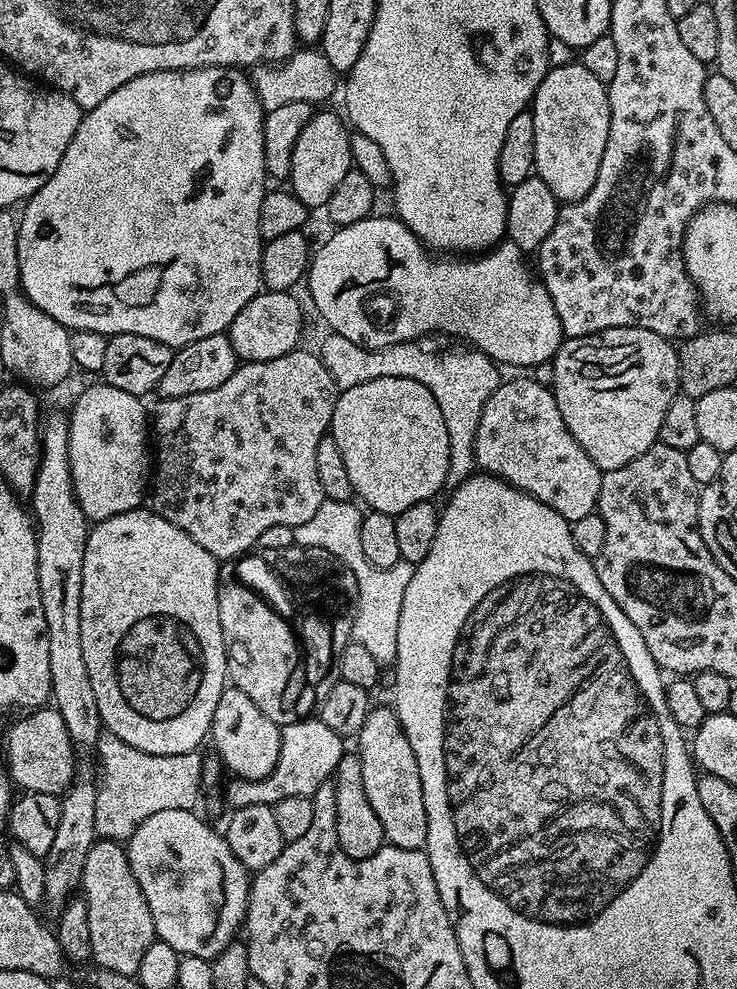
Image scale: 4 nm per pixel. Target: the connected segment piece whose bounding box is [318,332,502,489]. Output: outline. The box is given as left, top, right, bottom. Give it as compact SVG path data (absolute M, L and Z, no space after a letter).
M332 332L321 342L318 355L340 390L362 386L362 382L374 382L374 378L410 378L426 385L434 394L434 402L438 402L438 410L442 410L442 418L446 418L446 430L450 434L446 484L453 489L477 471L474 438L478 434L478 422L482 422L482 410L486 402L502 383L501 369L496 361L475 350L444 352L441 356L435 356L420 346L413 342L391 344L385 348L363 348L350 342L350 338L342 338L342 334Z

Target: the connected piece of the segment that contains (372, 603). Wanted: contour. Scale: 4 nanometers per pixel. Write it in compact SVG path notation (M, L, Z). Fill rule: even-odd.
M324 500L307 522L294 529L296 544L309 550L329 552L348 569L351 579L356 579L356 612L352 616L351 639L363 646L374 657L374 662L392 666L398 654L398 618L402 614L402 598L406 598L406 586L410 586L412 574L408 570L378 570L366 562L360 537L362 512L354 505L352 502Z

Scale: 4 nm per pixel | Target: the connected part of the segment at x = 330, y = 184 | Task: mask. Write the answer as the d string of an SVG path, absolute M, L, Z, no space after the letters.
M317 111L310 122L306 122L302 134L298 134L298 142L294 142L290 191L309 210L323 209L338 182L342 182L343 176L354 167L348 141L350 132L345 121L341 117L340 120L332 112Z

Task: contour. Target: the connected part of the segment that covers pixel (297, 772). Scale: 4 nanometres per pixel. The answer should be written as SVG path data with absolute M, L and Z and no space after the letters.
M309 718L283 725L280 730L280 741L282 750L278 754L278 766L274 766L269 776L261 780L229 779L228 789L226 789L227 784L223 789L223 792L225 791L224 800L229 804L229 809L235 810L242 806L254 806L255 804L274 805L282 802L282 798L312 797L322 785L329 783L335 777L338 762L346 755L345 741L338 734L334 734L334 730L330 730L330 726L326 726L319 718Z

